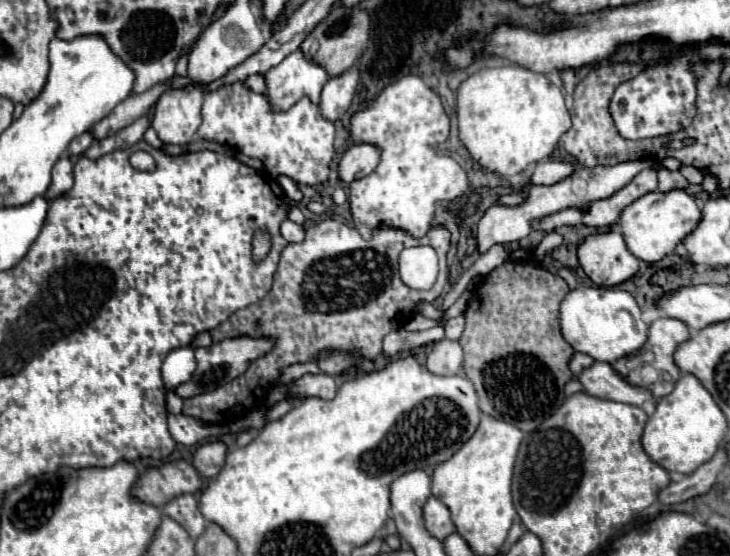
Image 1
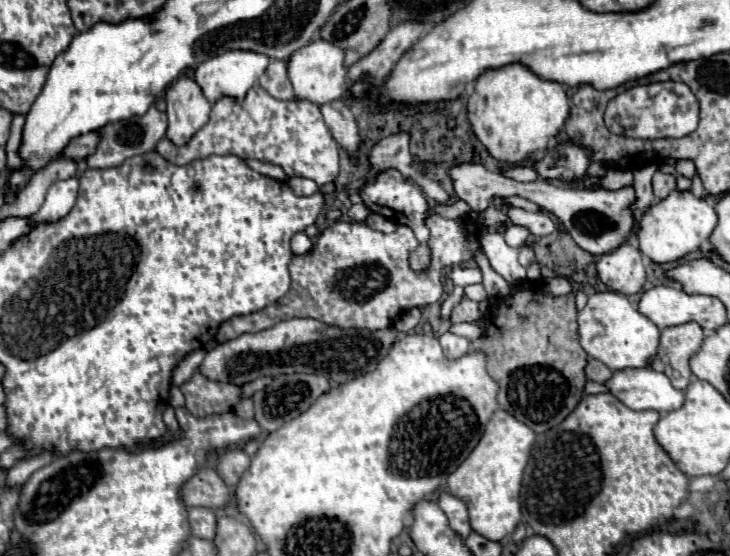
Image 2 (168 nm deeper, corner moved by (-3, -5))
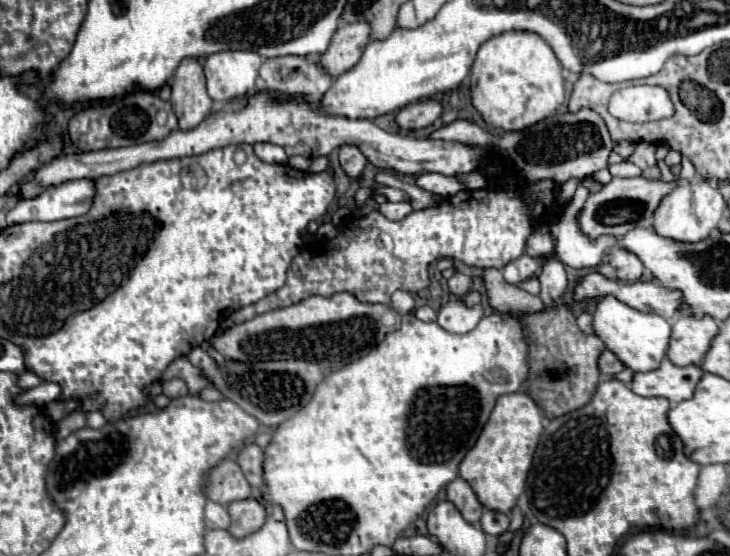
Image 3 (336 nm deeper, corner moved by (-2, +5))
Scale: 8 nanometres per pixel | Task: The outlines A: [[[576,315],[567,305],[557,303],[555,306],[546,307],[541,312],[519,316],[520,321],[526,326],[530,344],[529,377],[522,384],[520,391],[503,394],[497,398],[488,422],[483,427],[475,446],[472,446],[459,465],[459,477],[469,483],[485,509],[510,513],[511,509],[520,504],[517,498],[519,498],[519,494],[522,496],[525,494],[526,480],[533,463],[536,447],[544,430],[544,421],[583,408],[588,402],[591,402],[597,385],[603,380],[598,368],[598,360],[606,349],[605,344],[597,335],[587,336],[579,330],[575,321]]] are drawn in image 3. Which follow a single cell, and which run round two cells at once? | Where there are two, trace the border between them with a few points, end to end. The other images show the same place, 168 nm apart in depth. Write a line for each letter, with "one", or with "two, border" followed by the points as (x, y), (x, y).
A: two, border (521, 390), (543, 411), (546, 418)

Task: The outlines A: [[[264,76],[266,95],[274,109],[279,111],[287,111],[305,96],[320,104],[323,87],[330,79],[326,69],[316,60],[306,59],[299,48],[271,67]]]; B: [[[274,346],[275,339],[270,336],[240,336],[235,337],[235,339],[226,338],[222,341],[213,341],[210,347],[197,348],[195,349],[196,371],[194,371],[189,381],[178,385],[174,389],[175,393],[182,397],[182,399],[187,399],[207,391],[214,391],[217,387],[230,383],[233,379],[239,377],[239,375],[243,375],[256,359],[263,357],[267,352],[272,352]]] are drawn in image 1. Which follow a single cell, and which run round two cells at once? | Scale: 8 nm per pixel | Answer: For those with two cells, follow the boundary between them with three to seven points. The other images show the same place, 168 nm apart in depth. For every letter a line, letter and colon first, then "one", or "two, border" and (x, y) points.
A: one
B: one

